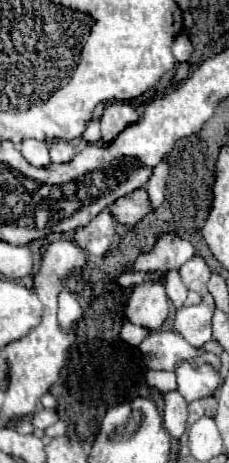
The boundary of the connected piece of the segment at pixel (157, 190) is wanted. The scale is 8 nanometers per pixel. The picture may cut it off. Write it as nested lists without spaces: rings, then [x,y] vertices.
[[[160,162],[158,166],[154,166],[150,180],[146,182],[146,192],[150,198],[150,208],[156,210],[162,202],[164,202],[164,190],[166,190],[166,174],[168,174],[168,166],[166,162]]]

